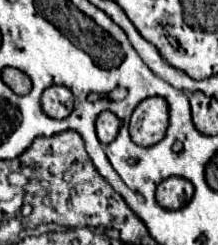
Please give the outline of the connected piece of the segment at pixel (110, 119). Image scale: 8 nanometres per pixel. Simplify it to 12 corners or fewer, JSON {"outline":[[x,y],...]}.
{"outline":[[111,111],[97,115],[95,129],[103,145],[117,137],[121,121]]}

